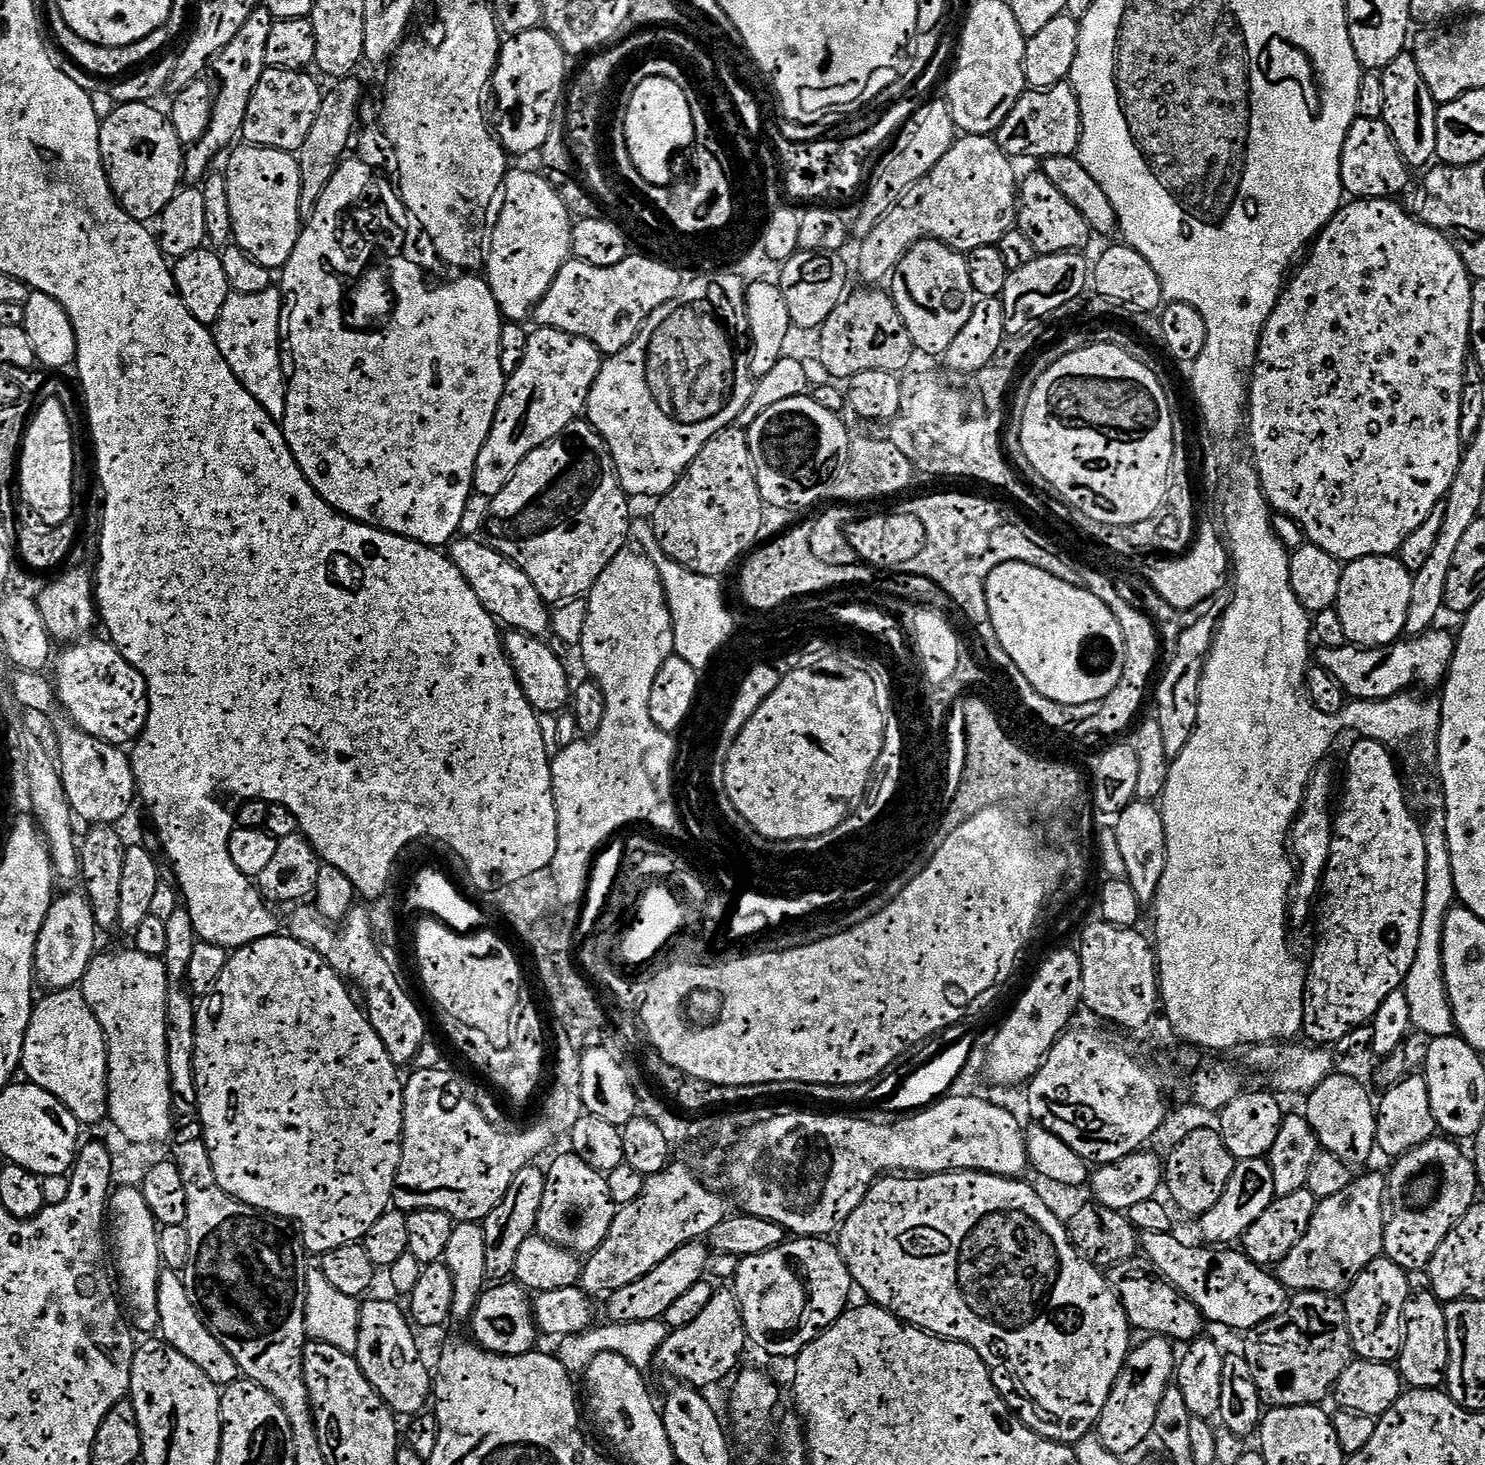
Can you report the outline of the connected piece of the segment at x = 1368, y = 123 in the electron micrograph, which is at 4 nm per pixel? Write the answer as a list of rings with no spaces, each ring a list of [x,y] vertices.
[[[1357,117],[1343,144],[1340,173],[1345,193],[1355,199],[1387,199],[1405,190],[1411,171],[1382,118]]]

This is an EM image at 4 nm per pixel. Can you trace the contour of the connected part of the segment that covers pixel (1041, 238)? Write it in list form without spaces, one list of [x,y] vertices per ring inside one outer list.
[[[1042,170],[1032,172],[1028,177],[1023,177],[1018,188],[1018,232],[1028,239],[1028,244],[1033,248],[1033,253],[1041,256],[1058,254],[1059,252],[1080,252],[1088,244],[1090,229],[1086,218],[1075,206],[1054,186],[1050,178]]]

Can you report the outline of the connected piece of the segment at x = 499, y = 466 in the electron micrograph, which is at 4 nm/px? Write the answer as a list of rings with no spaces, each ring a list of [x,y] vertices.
[[[537,327],[535,331],[529,335],[522,366],[518,366],[518,370],[514,370],[514,374],[507,377],[504,393],[494,414],[492,429],[482,446],[482,454],[478,454],[472,483],[477,497],[491,498],[506,490],[510,478],[514,478],[518,466],[522,466],[526,454],[538,450],[543,444],[549,444],[564,433],[566,426],[585,415],[590,390],[600,373],[602,354],[596,349],[594,342],[553,328]]]

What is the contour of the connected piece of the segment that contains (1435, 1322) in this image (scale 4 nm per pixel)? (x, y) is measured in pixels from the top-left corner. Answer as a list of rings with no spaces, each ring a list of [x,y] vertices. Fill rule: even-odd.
[[[1430,1290],[1413,1291],[1404,1310],[1404,1345],[1398,1359],[1400,1377],[1409,1389],[1445,1387],[1450,1366],[1450,1338],[1444,1304]]]

